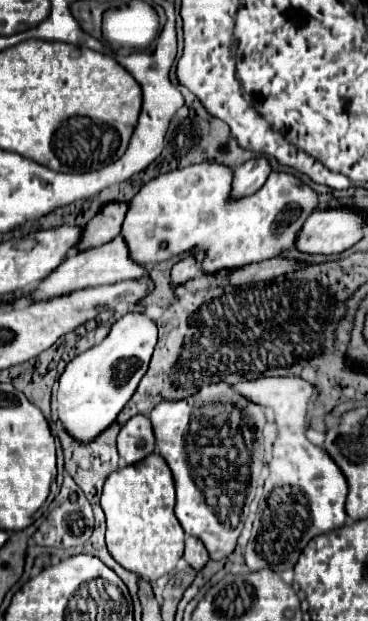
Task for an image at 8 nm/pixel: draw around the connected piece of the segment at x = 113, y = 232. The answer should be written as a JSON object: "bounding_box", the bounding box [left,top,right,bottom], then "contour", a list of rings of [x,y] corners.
{"bounding_box":[79,203,129,249],"contour":[[[109,203],[105,205],[87,225],[85,225],[85,233],[83,233],[83,243],[79,245],[79,249],[87,249],[87,247],[95,247],[101,243],[111,241],[113,237],[117,237],[121,233],[121,225],[125,219],[125,213],[129,209],[129,203]]]}

